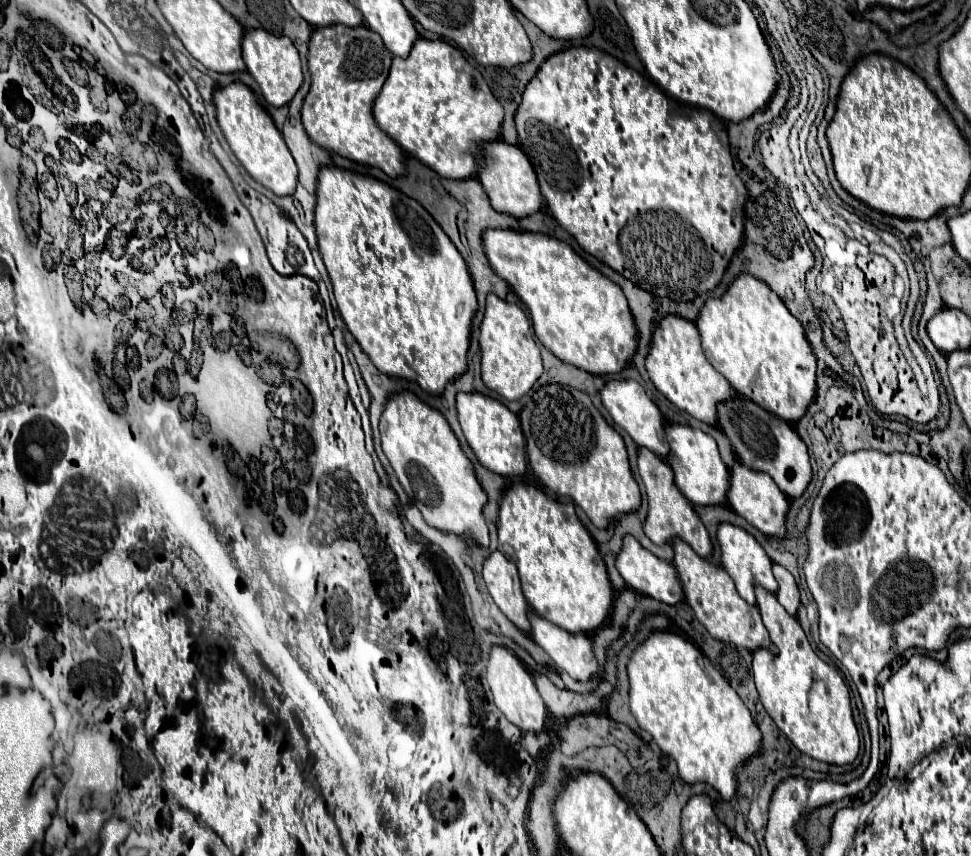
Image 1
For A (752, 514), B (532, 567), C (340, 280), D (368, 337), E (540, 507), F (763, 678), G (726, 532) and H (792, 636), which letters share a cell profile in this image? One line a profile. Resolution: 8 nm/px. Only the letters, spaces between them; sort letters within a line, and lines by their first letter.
A
B E
C D
F H
G

